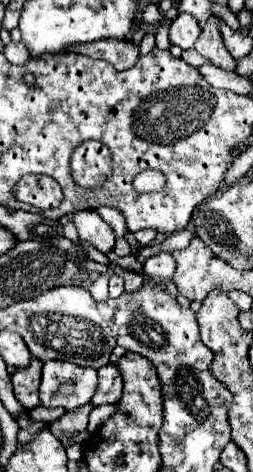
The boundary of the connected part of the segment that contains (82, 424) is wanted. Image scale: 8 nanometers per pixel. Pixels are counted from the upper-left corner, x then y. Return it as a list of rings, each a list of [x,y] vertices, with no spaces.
[[[85,404],[83,408],[75,410],[73,414],[61,416],[59,420],[55,420],[55,422],[51,424],[51,432],[53,432],[65,446],[69,446],[69,442],[67,442],[67,438],[65,438],[65,432],[81,432],[81,430],[85,430],[85,428],[87,428],[87,418],[89,418],[89,412],[91,412],[91,410],[93,410],[93,406],[91,406],[91,404]]]

